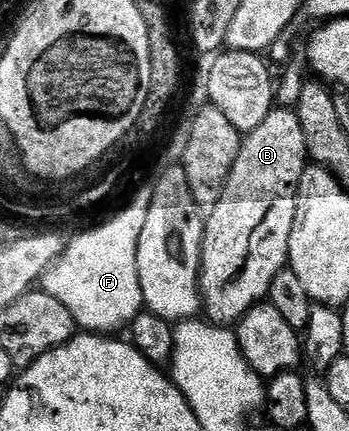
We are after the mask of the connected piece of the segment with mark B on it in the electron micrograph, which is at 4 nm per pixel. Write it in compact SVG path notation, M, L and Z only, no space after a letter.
M273 109L256 129L243 138L224 193L220 201L209 208L204 219L202 270L198 273L198 285L202 292L204 315L209 322L215 325L237 324L257 303L269 296L276 273L284 270L290 258L288 241L292 237L292 221L296 217L298 182L307 166L304 129L300 129L297 110Z

